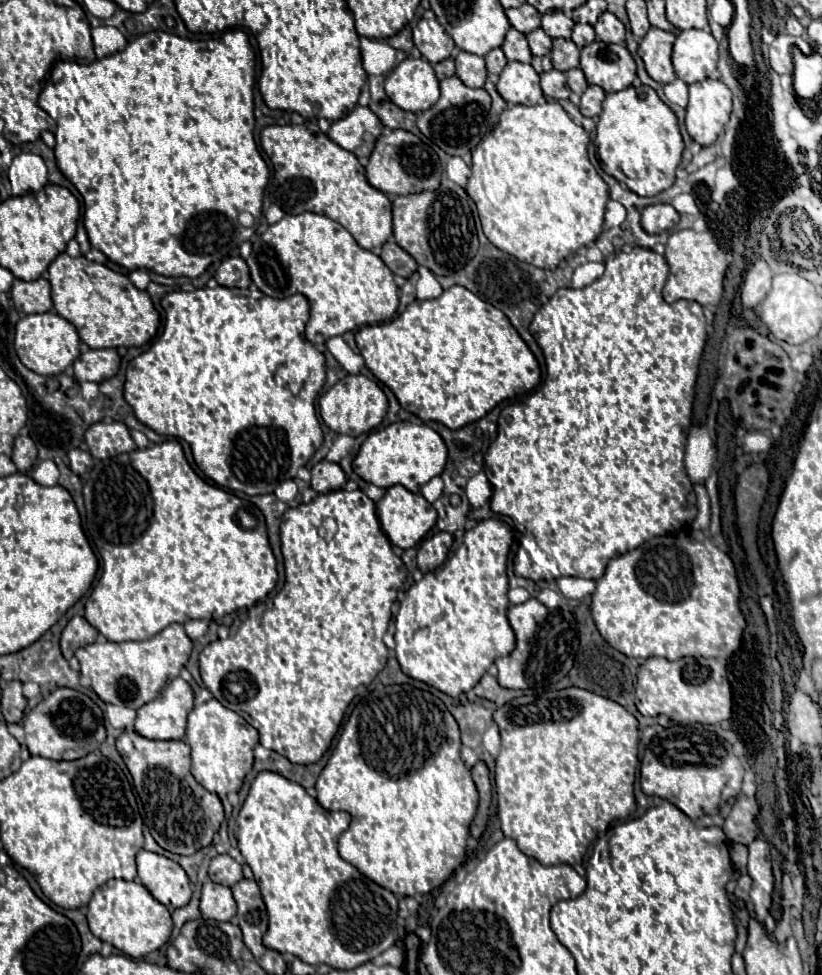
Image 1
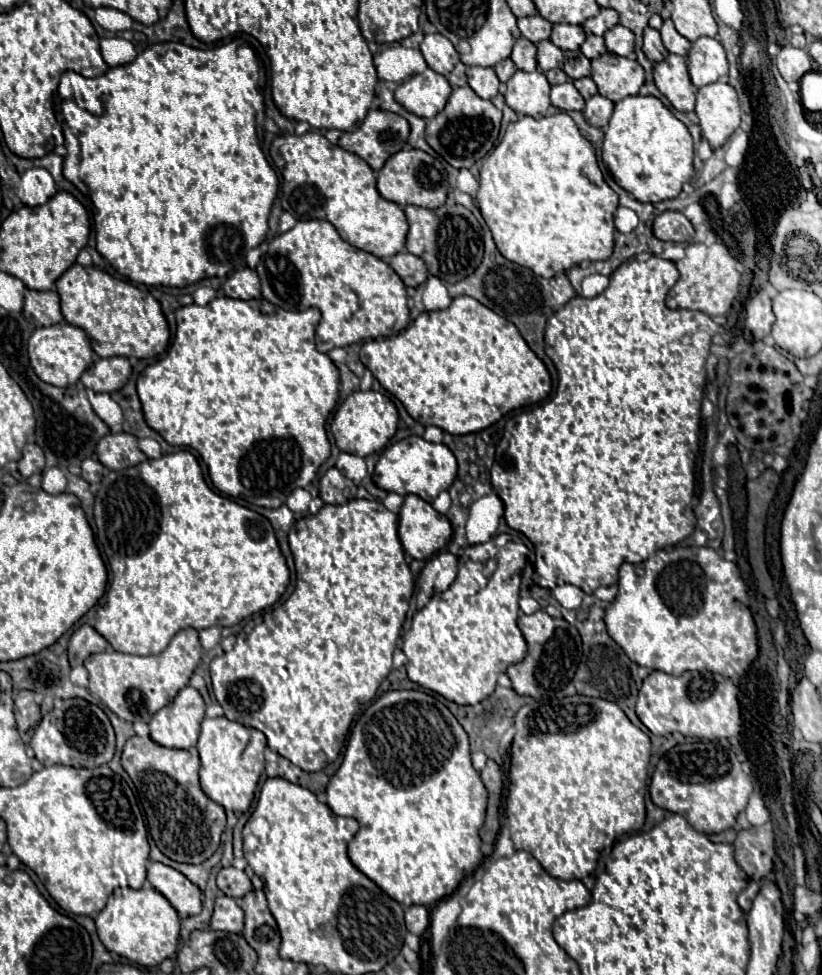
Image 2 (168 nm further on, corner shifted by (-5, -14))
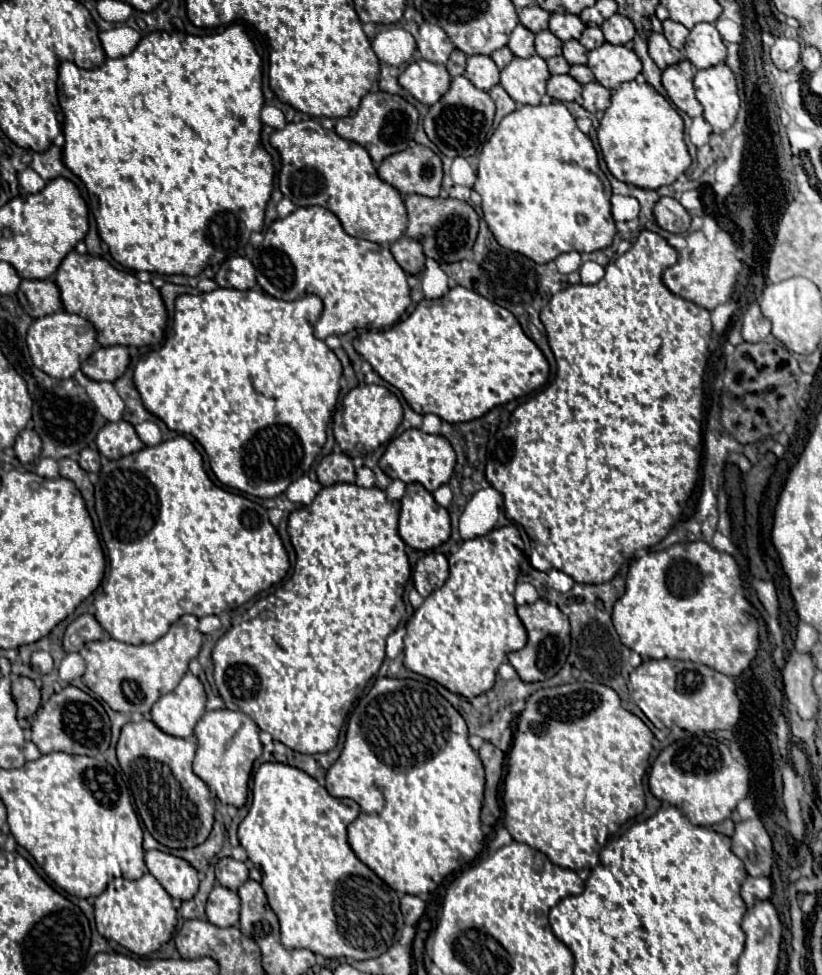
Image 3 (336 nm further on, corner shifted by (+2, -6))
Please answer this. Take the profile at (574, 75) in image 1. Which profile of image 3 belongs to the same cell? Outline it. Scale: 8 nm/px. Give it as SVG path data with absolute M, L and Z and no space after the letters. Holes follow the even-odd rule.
M571 66L569 76L573 76L579 84L589 84L589 82L593 82L593 80L595 80L593 72L591 72L587 66Z

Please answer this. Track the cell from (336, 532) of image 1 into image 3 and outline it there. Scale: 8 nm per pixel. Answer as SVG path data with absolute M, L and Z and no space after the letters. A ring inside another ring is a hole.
M333 484L325 486L321 494L311 502L311 506L303 506L299 510L293 510L289 516L289 526L287 532L291 536L291 542L297 552L297 562L295 562L295 572L287 582L283 582L273 594L267 598L261 598L253 604L253 608L247 612L247 616L235 624L231 630L227 630L215 644L213 648L213 664L215 664L215 684L217 690L229 710L239 710L245 712L255 720L255 724L269 732L275 740L283 742L285 746L303 752L303 754L317 754L317 752L329 752L331 748L337 746L339 732L345 724L345 718L355 702L355 698L365 690L367 682L377 674L385 660L385 640L387 636L397 628L399 620L405 614L405 602L403 602L403 590L405 584L411 576L411 566L409 558L405 554L405 542L397 532L397 520L399 520L399 510L401 504L399 500L389 500L383 490L377 486L373 488L361 488L357 484Z

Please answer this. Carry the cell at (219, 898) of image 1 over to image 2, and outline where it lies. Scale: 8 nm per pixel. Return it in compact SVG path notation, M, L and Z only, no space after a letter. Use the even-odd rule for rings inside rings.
M218 896L214 904L214 914L210 920L212 930L222 930L222 932L242 932L244 928L244 912L236 904L234 898L228 896Z

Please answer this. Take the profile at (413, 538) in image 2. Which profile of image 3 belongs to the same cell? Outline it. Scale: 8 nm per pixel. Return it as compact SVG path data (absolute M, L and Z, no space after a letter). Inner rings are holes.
M419 482L407 484L407 492L401 498L401 516L399 516L399 534L415 550L435 550L451 536L449 512L439 506L431 492L427 492Z

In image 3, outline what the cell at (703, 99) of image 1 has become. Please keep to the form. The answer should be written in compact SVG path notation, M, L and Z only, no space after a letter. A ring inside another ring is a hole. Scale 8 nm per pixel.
M723 62L709 70L697 70L695 90L697 100L705 108L703 116L713 126L713 132L721 134L729 130L735 124L741 102L733 70Z

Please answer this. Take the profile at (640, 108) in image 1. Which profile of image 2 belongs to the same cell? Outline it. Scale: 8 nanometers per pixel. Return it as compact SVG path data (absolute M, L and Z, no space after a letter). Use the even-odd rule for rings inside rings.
M626 96L614 104L608 130L604 132L602 160L616 184L638 202L656 204L676 198L682 192L682 184L694 172L692 158L694 150L688 128L658 98Z

